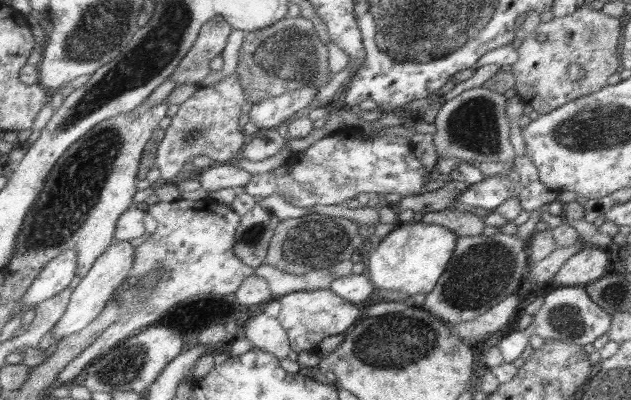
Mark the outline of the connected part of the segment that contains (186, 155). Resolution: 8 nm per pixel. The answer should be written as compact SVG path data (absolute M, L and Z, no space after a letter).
M236 72L229 74L213 86L201 87L179 105L178 112L171 117L171 124L164 130L164 138L159 142L154 166L159 170L161 183L173 182L175 175L187 160L205 156L216 164L225 163L247 142L248 137L238 126L241 105L246 103Z

